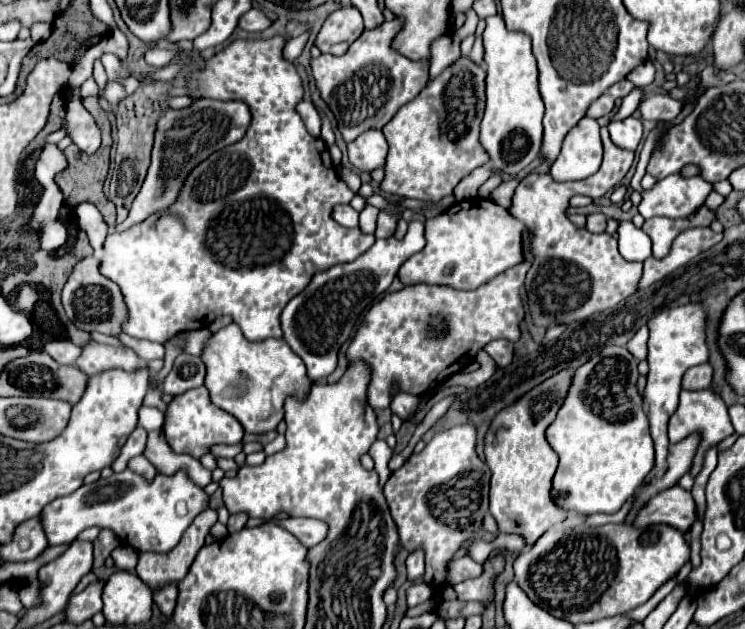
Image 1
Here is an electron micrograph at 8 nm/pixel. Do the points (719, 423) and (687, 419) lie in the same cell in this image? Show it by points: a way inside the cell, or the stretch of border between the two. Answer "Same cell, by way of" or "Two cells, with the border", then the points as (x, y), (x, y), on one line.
Same cell, by way of (703, 423)

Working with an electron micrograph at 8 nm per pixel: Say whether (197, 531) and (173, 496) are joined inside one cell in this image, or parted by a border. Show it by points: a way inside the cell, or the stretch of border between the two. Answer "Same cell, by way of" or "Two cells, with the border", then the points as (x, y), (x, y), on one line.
Two cells, with the border (138, 553), (168, 553), (179, 544), (183, 533), (195, 520), (195, 517), (201, 511), (208, 508)

